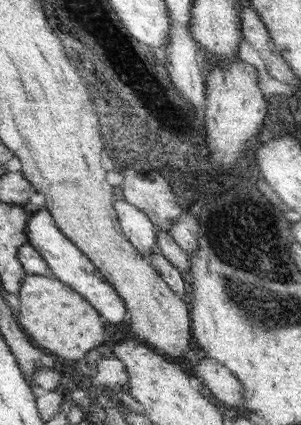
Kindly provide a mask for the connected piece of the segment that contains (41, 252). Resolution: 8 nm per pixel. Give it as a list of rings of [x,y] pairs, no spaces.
[[[40,208],[29,217],[27,228],[28,243],[20,247],[19,258],[29,274],[57,277],[63,283],[68,283],[75,291],[85,295],[101,315],[105,315],[108,323],[121,323],[128,313],[125,300],[117,293],[116,287],[103,275],[103,272],[93,263],[93,260],[73,243],[57,226],[56,219],[46,208]]]

